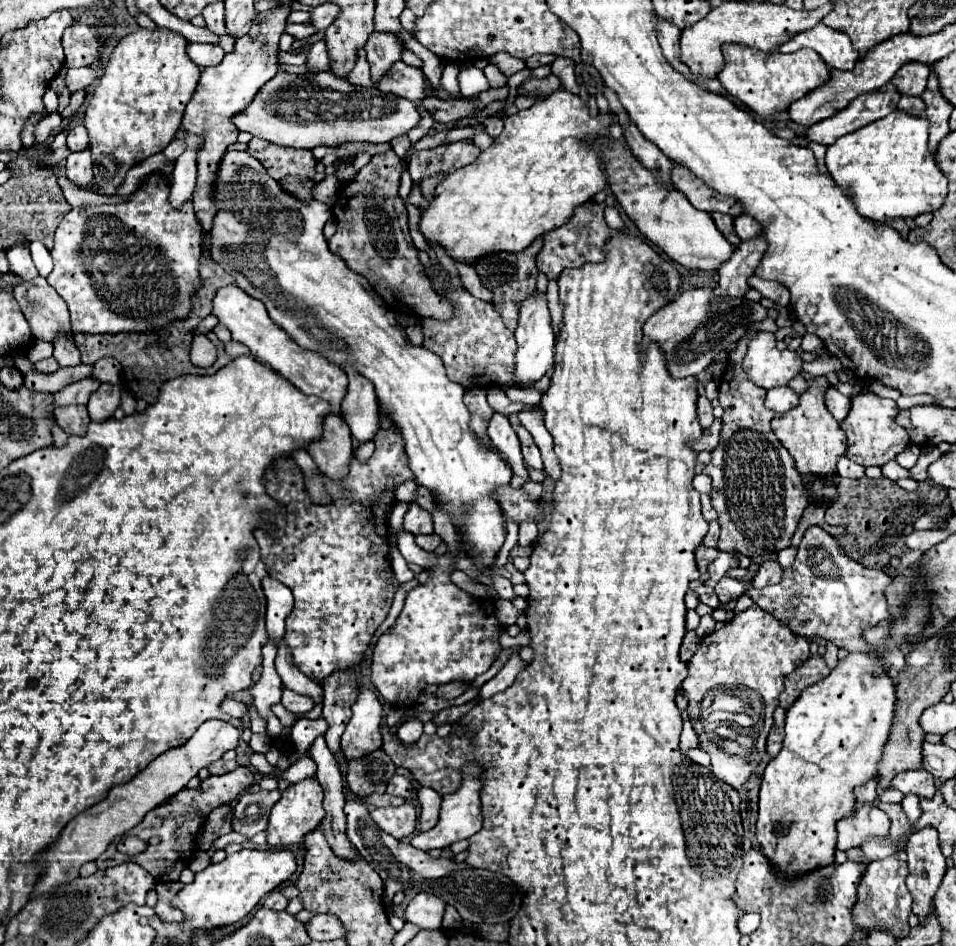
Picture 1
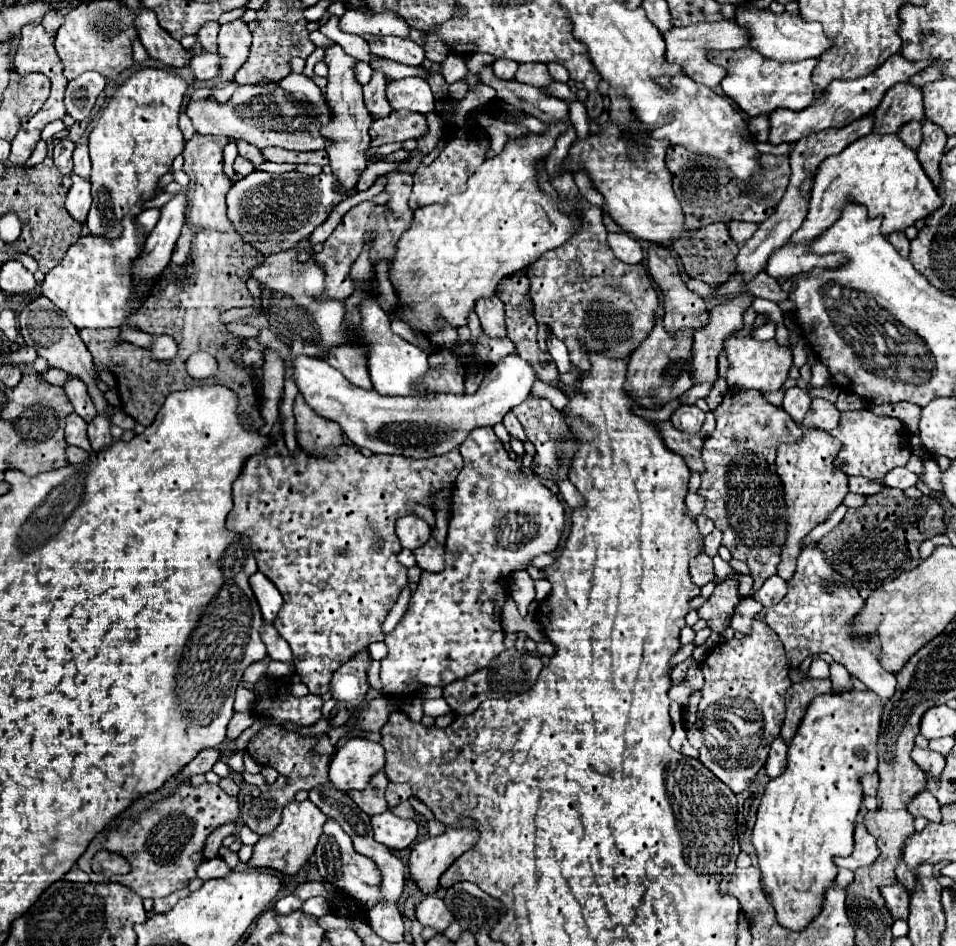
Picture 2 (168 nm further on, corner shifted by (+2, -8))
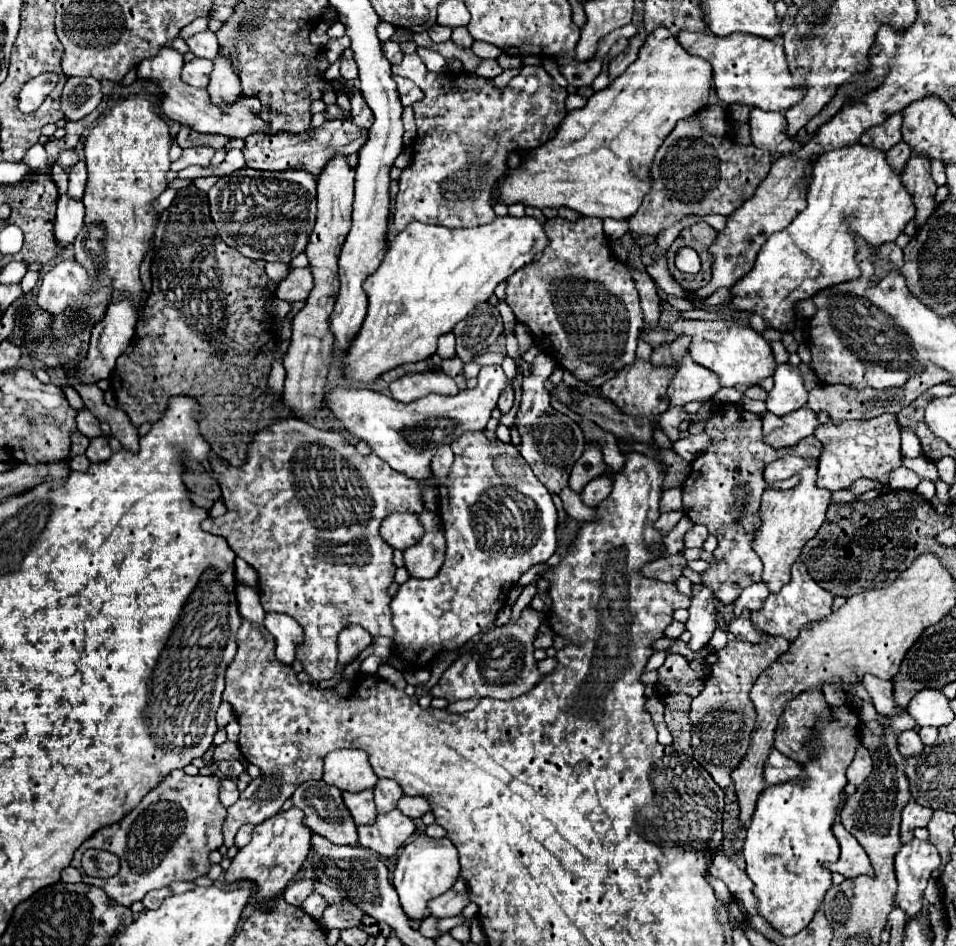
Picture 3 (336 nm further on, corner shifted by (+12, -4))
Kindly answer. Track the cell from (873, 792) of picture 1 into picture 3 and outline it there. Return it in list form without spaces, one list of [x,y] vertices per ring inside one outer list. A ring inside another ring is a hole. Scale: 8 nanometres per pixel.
[[[860,745],[858,747],[858,753],[852,761],[852,765],[848,767],[848,783],[860,787],[864,783],[864,779],[870,775],[872,771],[872,761],[870,761],[870,753],[866,753],[866,749]]]

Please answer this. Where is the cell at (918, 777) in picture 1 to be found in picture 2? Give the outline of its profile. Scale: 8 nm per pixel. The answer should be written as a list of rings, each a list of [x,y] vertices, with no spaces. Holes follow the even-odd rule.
[[[922,791],[918,793],[910,803],[908,803],[908,811],[916,817],[926,817],[928,821],[940,821],[940,805],[938,801],[928,793],[928,791]]]

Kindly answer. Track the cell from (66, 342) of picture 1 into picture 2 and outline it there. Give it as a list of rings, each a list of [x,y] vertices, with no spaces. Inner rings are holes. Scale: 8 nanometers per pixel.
[[[70,377],[68,383],[64,385],[64,391],[66,391],[68,399],[70,399],[72,405],[74,405],[74,411],[76,411],[86,423],[90,423],[90,421],[96,417],[96,407],[92,405],[92,399],[90,399],[90,395],[88,395],[88,391],[86,391],[86,385],[84,385],[80,379]]]

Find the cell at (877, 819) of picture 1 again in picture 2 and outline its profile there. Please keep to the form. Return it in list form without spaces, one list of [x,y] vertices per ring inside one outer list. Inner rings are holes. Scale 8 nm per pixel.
[[[858,823],[854,827],[854,851],[852,851],[852,855],[846,859],[836,857],[834,863],[838,867],[846,867],[850,871],[856,871],[860,867],[872,865],[872,861],[876,861],[878,855],[880,855],[880,849],[876,847],[876,839],[864,829],[862,823]]]

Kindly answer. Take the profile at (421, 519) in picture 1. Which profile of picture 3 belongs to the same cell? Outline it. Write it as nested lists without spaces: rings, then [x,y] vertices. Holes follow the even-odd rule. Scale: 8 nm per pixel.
[[[392,513],[384,519],[380,533],[390,547],[404,551],[410,545],[416,545],[416,541],[422,537],[422,525],[414,513]]]

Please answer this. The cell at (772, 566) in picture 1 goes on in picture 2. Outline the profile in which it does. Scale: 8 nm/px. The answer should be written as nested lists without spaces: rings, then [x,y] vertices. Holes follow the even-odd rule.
[[[772,575],[770,579],[764,581],[764,585],[752,597],[756,597],[756,601],[760,601],[764,607],[772,607],[784,595],[786,595],[786,581],[780,579],[778,575]]]

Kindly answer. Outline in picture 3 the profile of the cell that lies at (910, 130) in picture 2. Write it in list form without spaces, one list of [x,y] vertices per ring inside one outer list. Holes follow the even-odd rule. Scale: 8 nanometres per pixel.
[[[900,141],[900,143],[896,143],[886,155],[890,157],[892,165],[894,165],[898,171],[902,171],[902,167],[904,167],[904,163],[906,163],[906,157],[910,157],[910,153],[912,153],[912,149],[910,149],[904,141]]]

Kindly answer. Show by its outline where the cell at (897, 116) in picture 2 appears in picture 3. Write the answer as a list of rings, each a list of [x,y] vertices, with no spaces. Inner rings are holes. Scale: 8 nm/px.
[[[892,113],[886,117],[884,123],[874,125],[870,129],[864,131],[864,135],[860,137],[860,141],[864,145],[874,145],[882,151],[888,151],[892,145],[896,145],[902,139],[902,113]]]

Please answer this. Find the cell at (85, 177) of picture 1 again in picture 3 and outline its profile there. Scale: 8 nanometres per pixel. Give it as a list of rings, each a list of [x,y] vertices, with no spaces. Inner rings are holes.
[[[66,193],[60,195],[56,209],[56,225],[54,225],[54,237],[58,237],[60,245],[74,243],[78,231],[82,229],[82,221],[84,221],[82,201],[68,197]]]

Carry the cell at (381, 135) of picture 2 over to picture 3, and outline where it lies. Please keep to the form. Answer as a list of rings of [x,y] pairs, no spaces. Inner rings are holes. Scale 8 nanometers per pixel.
[[[326,121],[322,127],[304,131],[304,133],[258,133],[254,137],[246,137],[246,147],[244,147],[244,159],[246,165],[252,169],[262,169],[262,171],[284,171],[284,169],[294,169],[296,163],[302,163],[302,167],[308,173],[318,175],[322,171],[322,165],[326,165],[326,157],[330,153],[346,153],[352,155],[360,151],[360,147],[368,141],[368,129],[362,129],[354,125],[352,121]]]

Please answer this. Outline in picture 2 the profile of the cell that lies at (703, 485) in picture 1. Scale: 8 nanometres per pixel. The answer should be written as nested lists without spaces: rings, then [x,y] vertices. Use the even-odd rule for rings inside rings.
[[[688,493],[686,495],[686,513],[690,517],[698,517],[704,509],[704,499],[698,493]]]

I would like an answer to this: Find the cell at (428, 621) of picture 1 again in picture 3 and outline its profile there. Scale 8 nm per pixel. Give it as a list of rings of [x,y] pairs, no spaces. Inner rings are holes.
[[[466,431],[450,447],[454,451],[454,463],[446,483],[438,487],[438,513],[446,535],[446,561],[432,579],[408,579],[400,585],[398,595],[392,597],[390,603],[392,625],[396,631],[394,651],[402,661],[414,665],[414,669],[428,667],[438,653],[456,651],[490,627],[498,611],[506,605],[508,589],[518,583],[520,575],[532,565],[548,561],[556,551],[558,513],[550,491],[538,481],[514,445],[490,441],[484,431]]]

